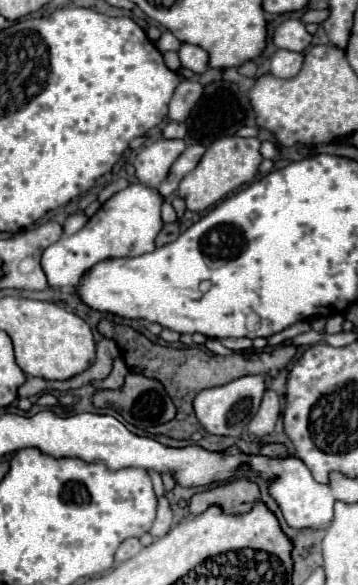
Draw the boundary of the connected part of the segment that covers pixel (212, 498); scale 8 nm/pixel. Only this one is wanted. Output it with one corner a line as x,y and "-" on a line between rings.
241,476
241,478
233,478
225,484
213,486
211,490
203,490
193,494
191,502
189,502
189,510
191,514
201,514
209,504
219,504
225,512
245,512
251,510
253,502
257,502
259,498
259,486
255,482
251,482
249,478

